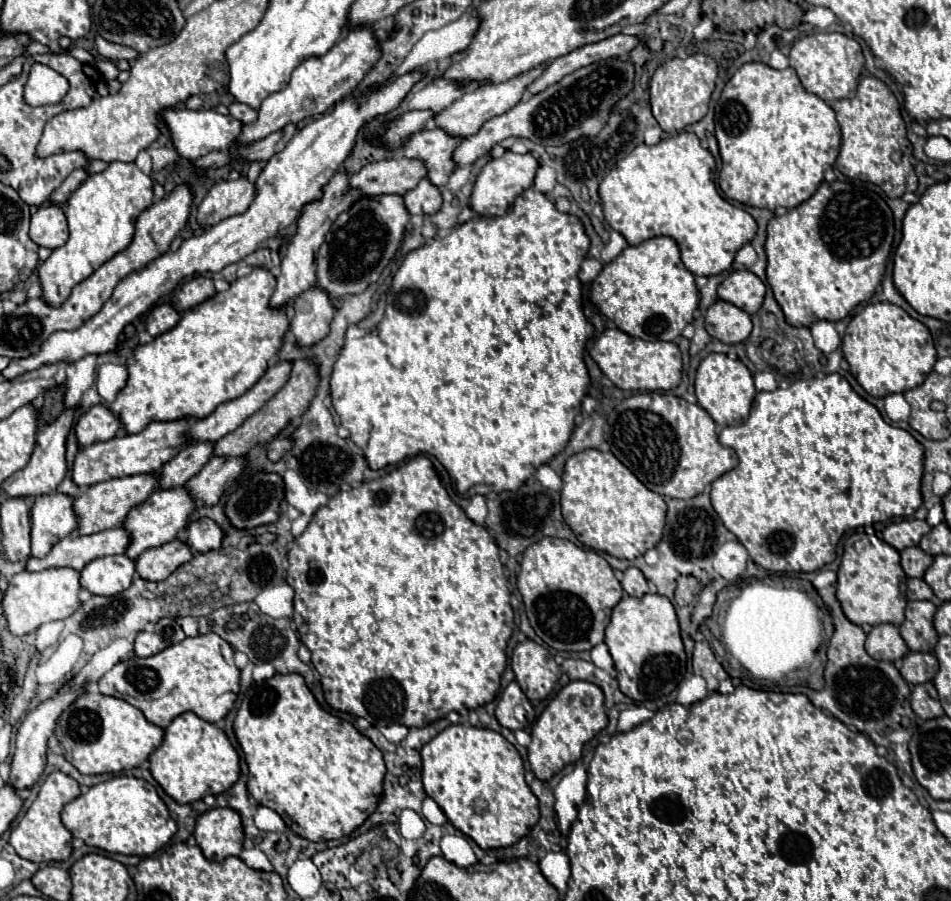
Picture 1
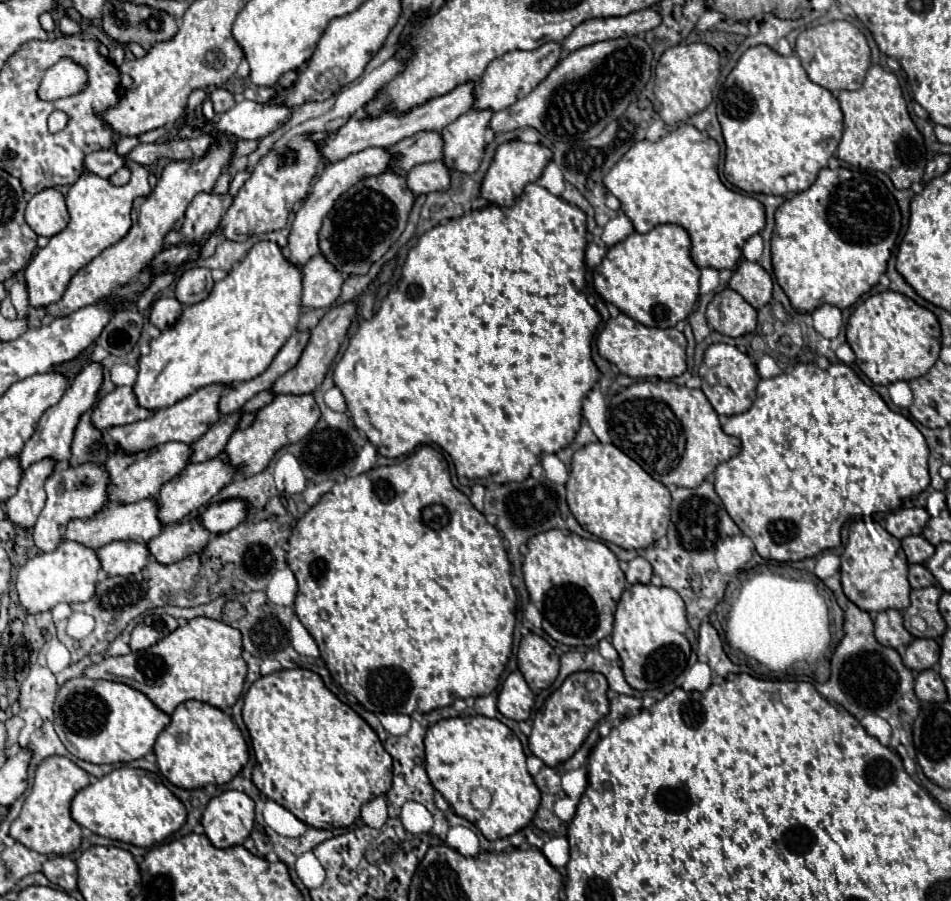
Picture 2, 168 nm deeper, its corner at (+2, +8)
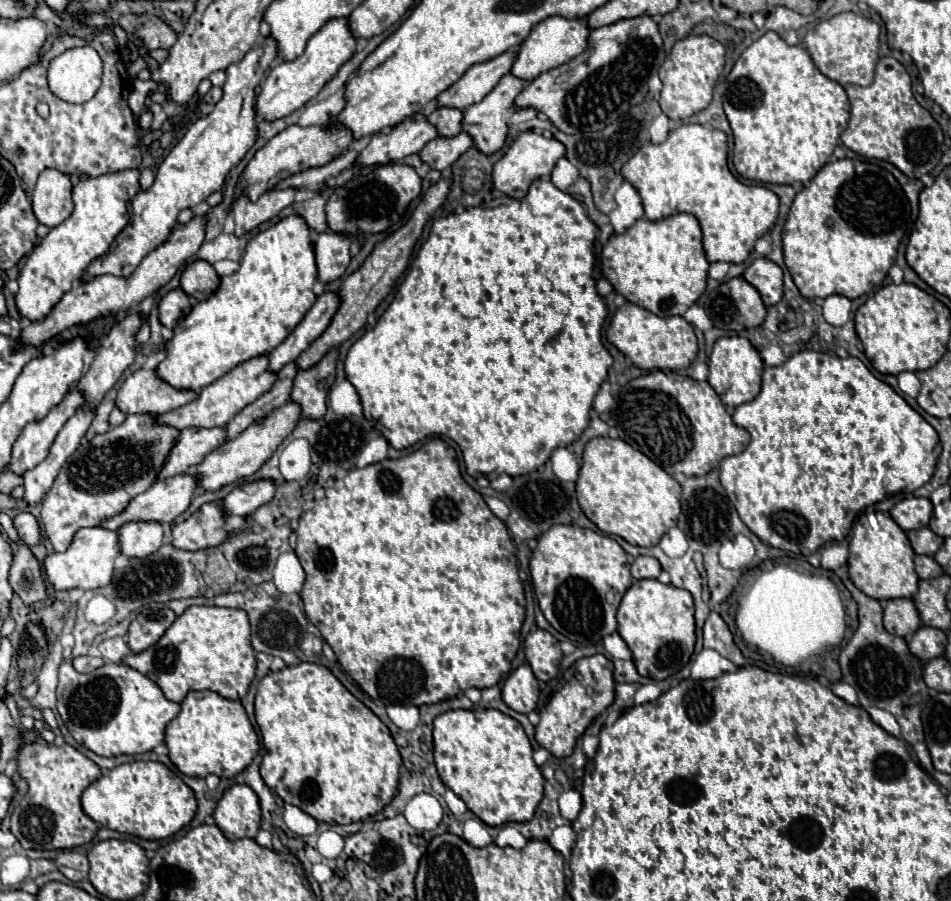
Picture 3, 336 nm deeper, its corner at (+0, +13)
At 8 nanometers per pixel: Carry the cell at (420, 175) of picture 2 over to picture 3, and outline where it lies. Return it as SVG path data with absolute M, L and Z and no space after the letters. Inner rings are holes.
M461 132L451 140L435 138L427 142L425 148L419 152L419 156L421 156L421 162L427 164L431 170L445 170L445 168L451 168L457 162L457 158L463 152L467 152L469 146L471 146L471 136L463 136Z

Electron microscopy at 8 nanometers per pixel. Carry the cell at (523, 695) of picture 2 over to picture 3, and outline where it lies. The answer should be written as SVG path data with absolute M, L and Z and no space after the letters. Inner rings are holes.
M527 662L509 674L509 678L503 684L501 696L509 708L521 714L529 714L537 706L539 684Z

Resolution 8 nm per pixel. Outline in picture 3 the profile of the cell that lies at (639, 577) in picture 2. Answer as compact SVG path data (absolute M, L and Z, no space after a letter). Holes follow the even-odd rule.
M639 556L631 564L631 576L641 580L641 578L657 578L661 572L661 564L653 556Z

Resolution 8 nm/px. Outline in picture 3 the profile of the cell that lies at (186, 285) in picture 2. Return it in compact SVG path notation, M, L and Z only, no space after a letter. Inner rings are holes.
M195 260L187 264L181 274L181 288L195 300L207 300L219 286L219 276L211 264L205 260Z

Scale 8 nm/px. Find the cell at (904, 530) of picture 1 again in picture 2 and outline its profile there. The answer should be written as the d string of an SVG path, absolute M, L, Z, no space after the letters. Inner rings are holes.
M905 507L905 509L897 509L893 511L887 521L885 521L885 529L897 537L909 537L909 535L919 535L925 527L925 523L929 521L929 513L923 507Z

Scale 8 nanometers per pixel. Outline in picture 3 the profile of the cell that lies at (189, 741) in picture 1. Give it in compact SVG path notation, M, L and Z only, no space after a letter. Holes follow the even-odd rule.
M205 690L205 692L189 692L187 698L181 702L181 712L169 722L165 730L165 746L169 748L171 762L185 776L205 778L207 774L215 774L219 778L233 778L239 772L243 772L243 768L247 768L247 764L251 764L251 760L255 758L259 750L259 738L239 700L227 700L215 692Z

